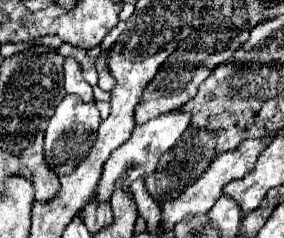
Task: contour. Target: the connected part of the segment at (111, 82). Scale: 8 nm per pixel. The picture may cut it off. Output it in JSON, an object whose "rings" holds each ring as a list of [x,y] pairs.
{"rings":[[[103,62],[99,64],[99,82],[97,82],[97,86],[103,88],[103,90],[111,90],[115,86],[115,78],[107,72],[107,66]]]}

